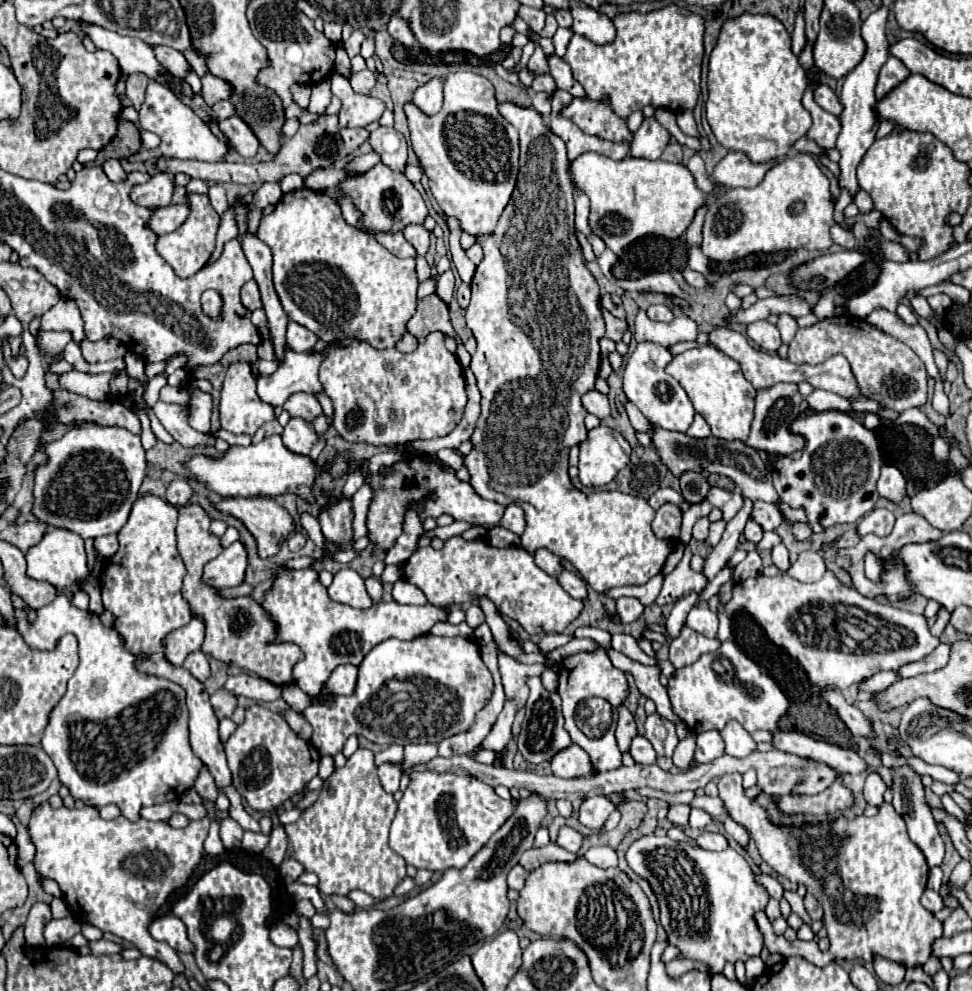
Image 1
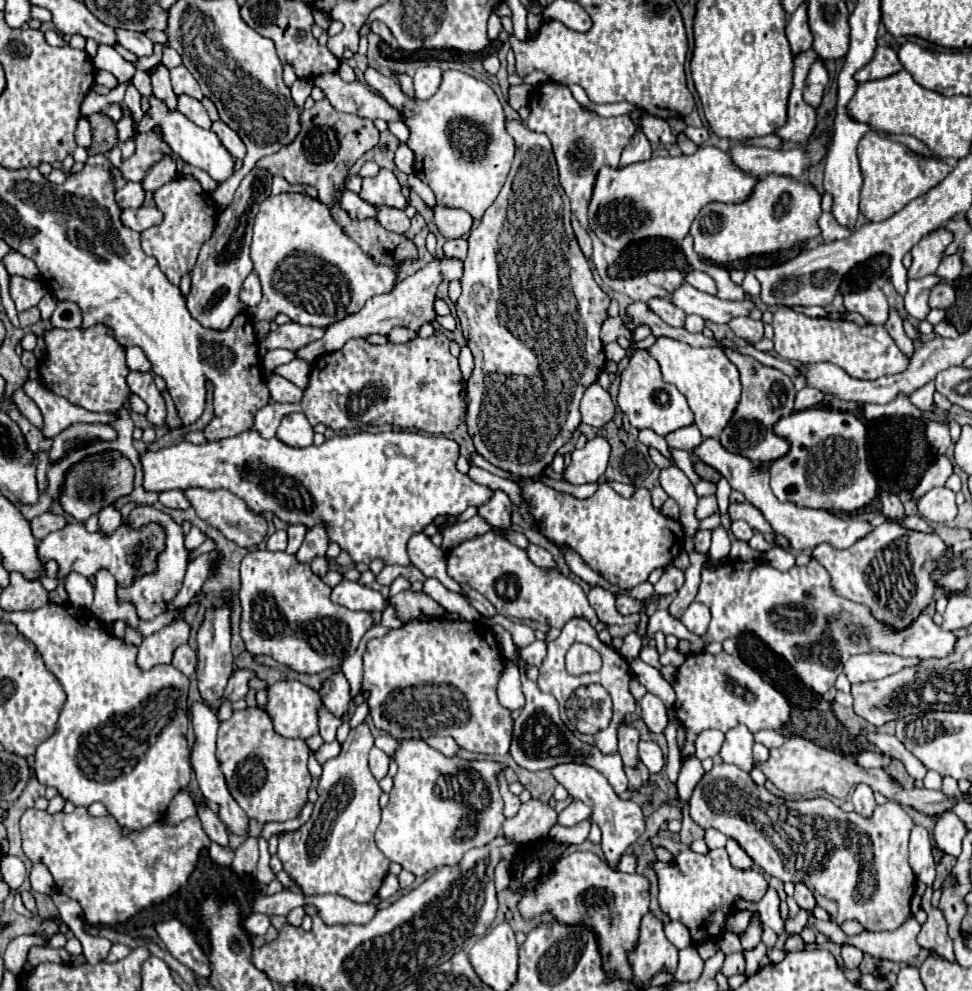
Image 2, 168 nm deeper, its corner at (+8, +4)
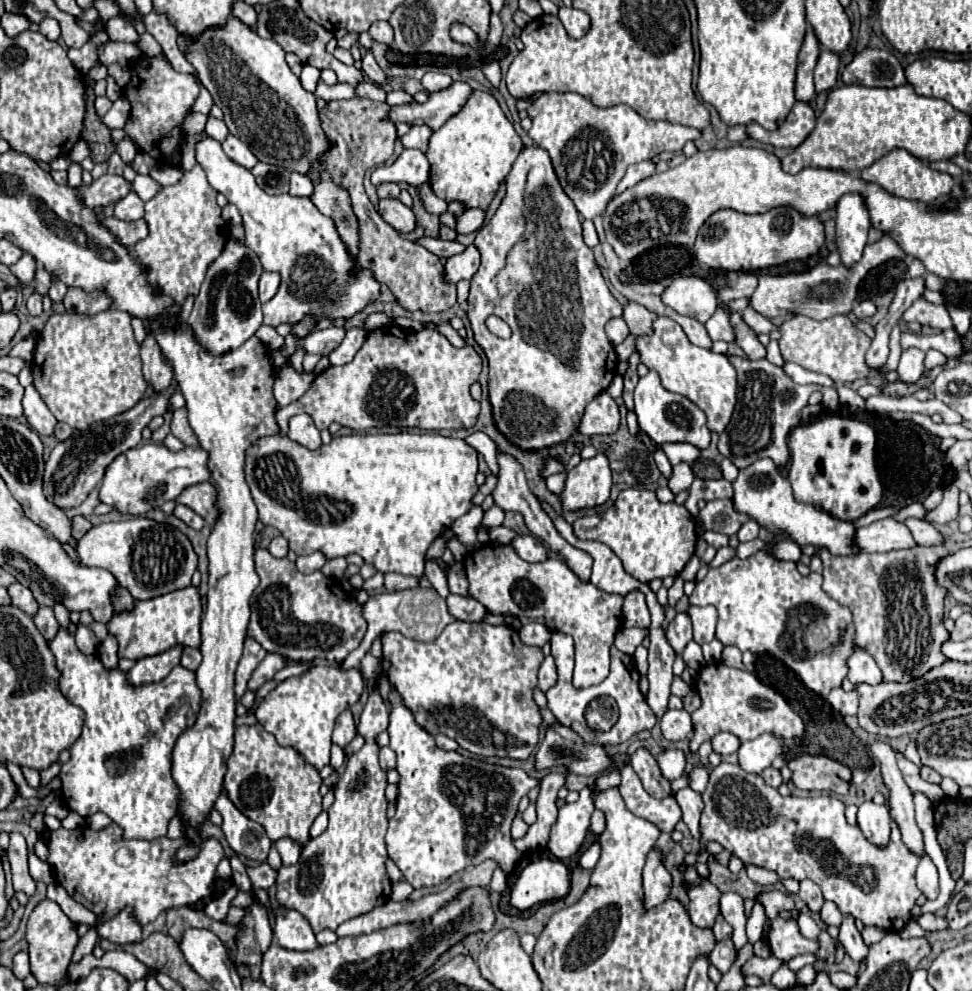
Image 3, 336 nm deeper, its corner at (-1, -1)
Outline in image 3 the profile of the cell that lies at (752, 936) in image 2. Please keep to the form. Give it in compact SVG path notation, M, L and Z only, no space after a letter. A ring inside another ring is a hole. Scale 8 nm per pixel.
M766 892L758 896L758 900L764 904L768 918L776 918L780 910L796 910L792 896L784 892Z

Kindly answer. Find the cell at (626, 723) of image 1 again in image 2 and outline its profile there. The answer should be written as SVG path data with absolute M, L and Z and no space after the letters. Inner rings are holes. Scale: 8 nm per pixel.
M621 721L617 727L617 737L619 737L619 755L625 765L635 767L637 763L637 743L639 743L639 731L631 727L629 723Z

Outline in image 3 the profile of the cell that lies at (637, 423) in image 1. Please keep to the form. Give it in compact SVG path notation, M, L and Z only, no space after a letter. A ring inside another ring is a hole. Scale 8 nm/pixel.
M682 462L682 464L674 466L674 474L672 474L672 478L668 480L668 488L670 488L674 494L678 494L678 492L682 492L682 490L688 490L690 484L692 484L692 480L694 480L694 474L692 474L690 466L688 466L686 462Z

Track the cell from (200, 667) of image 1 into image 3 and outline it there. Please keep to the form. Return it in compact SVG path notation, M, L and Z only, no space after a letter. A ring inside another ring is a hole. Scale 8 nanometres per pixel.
M184 648L182 650L182 666L184 668L188 668L188 670L196 670L198 666L200 666L200 662L202 662L202 654L200 654L200 650L198 648Z

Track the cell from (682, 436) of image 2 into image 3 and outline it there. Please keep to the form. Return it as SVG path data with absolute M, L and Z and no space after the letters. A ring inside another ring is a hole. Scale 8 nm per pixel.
M684 442L664 444L664 446L660 446L660 448L666 452L666 456L668 456L668 460L670 460L672 466L676 466L676 464L680 464L680 462L688 462L688 464L692 464L692 462L700 456L700 450L698 450L696 446L692 446L692 444L684 444Z

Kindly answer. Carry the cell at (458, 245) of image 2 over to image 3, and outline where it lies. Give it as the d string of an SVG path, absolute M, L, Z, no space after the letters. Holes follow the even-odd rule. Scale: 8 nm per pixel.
M422 236L422 238L418 238L418 244L424 246L426 250L430 250L432 254L440 256L440 258L450 258L450 256L460 254L460 252L464 250L464 246L458 244L458 242L448 242L448 240L430 238L430 236Z

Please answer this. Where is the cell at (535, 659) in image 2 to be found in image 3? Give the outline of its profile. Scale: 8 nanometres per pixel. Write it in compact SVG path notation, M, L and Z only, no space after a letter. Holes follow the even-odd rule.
M551 655L545 657L538 671L538 686L542 692L546 692L550 686L556 684L556 665Z

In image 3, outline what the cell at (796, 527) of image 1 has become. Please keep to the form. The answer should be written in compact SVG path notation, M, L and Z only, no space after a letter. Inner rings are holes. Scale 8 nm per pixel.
M894 518L878 520L870 526L856 530L856 544L862 552L890 552L916 546L906 524Z

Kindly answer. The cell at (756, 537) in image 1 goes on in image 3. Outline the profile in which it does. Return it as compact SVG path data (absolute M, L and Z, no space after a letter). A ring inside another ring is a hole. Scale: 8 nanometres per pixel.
M748 520L748 522L738 530L738 540L740 540L740 542L750 542L750 540L754 540L754 538L758 536L758 530L760 530L760 526L758 526L754 520Z

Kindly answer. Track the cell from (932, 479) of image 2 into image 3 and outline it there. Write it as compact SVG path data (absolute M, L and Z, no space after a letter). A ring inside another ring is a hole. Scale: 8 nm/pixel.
M914 502L914 504L906 506L906 508L900 508L900 510L894 514L894 518L896 518L896 520L906 520L906 518L922 518L924 514L926 514L924 506L922 506L920 502Z

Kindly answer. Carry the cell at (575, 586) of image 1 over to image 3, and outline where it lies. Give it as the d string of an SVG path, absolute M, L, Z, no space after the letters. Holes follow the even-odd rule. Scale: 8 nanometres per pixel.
M532 534L526 536L516 536L512 542L512 548L516 550L516 554L520 558L524 558L526 562L544 562L548 558L548 552L542 544L542 540L534 538Z

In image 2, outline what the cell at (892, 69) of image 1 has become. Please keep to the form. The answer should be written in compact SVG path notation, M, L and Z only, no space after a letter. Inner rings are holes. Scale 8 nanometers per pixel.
M877 47L875 57L861 71L855 73L855 79L857 79L857 83L867 83L873 79L889 77L901 69L903 69L903 65L891 47Z

